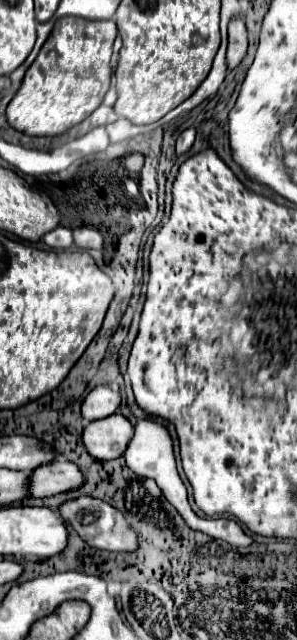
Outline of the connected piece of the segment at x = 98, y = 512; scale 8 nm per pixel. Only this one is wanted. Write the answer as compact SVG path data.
M79 497L73 501L67 501L61 505L61 517L73 525L73 529L81 535L81 539L95 547L95 549L105 549L105 551L127 551L133 553L137 551L137 531L129 527L121 511L111 507L109 503L95 499L95 497Z

